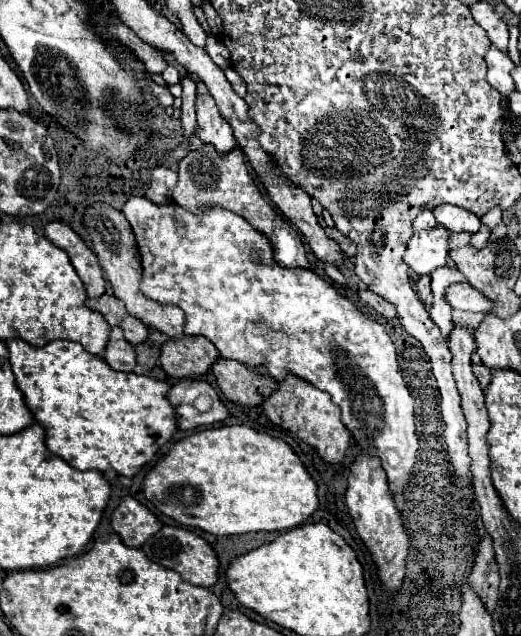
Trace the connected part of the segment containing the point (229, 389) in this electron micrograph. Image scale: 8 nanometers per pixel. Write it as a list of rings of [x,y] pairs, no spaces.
[[[219,358],[213,364],[213,374],[221,392],[239,406],[255,408],[279,388],[275,380],[265,378],[261,372],[255,372],[235,360]]]

